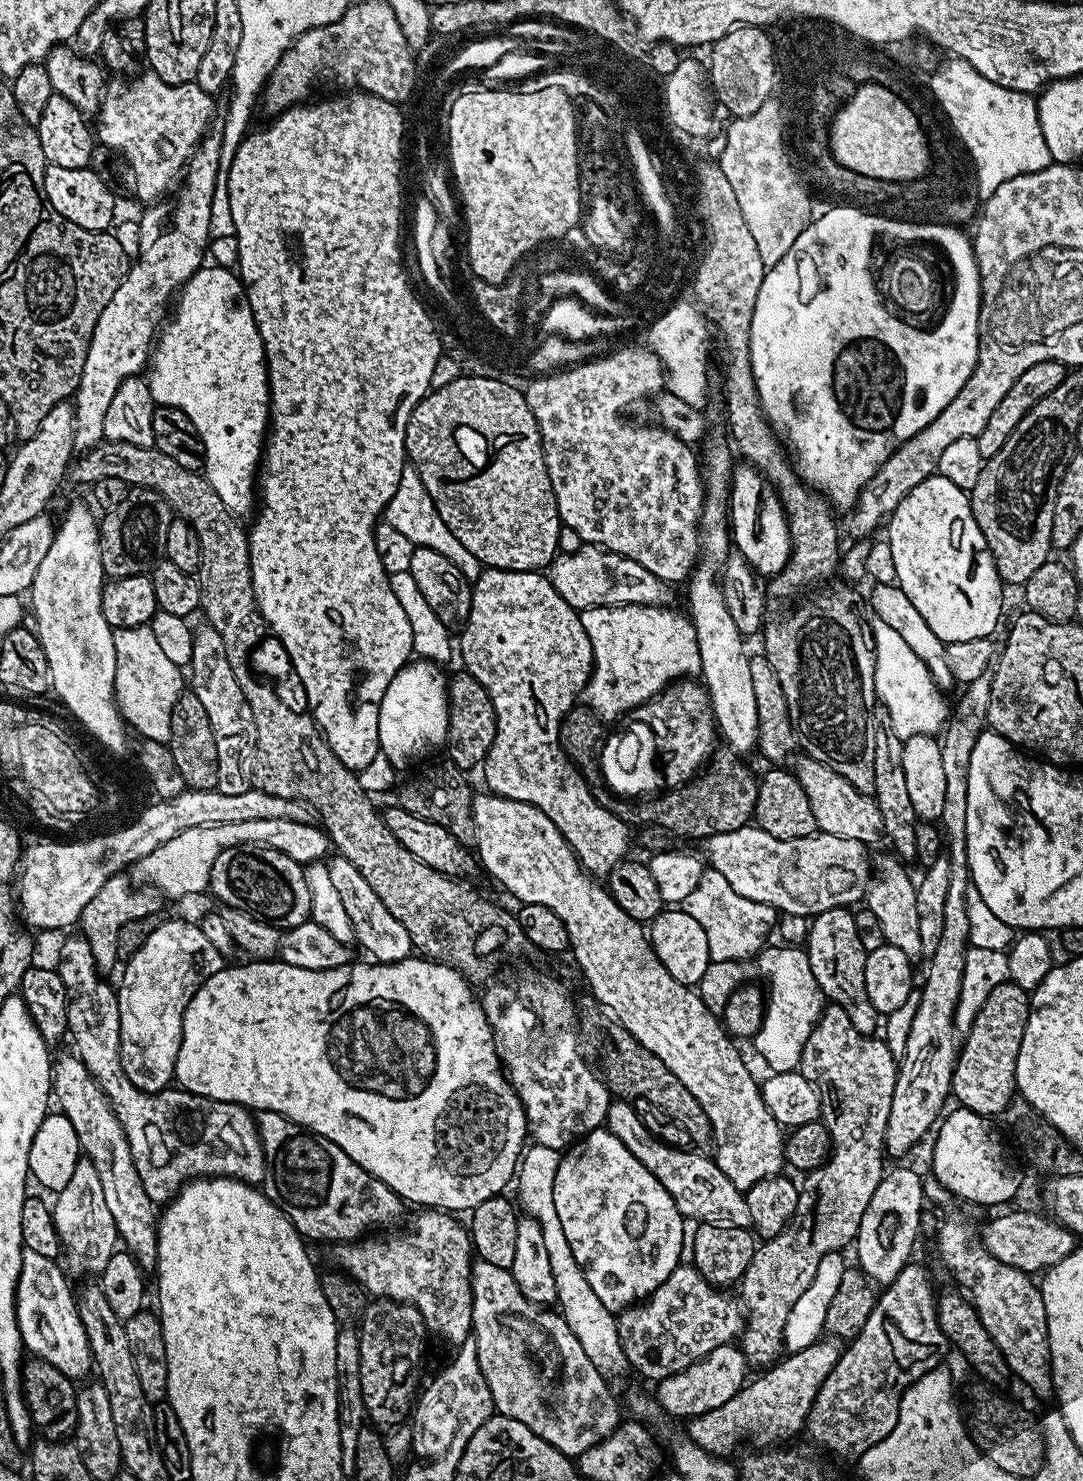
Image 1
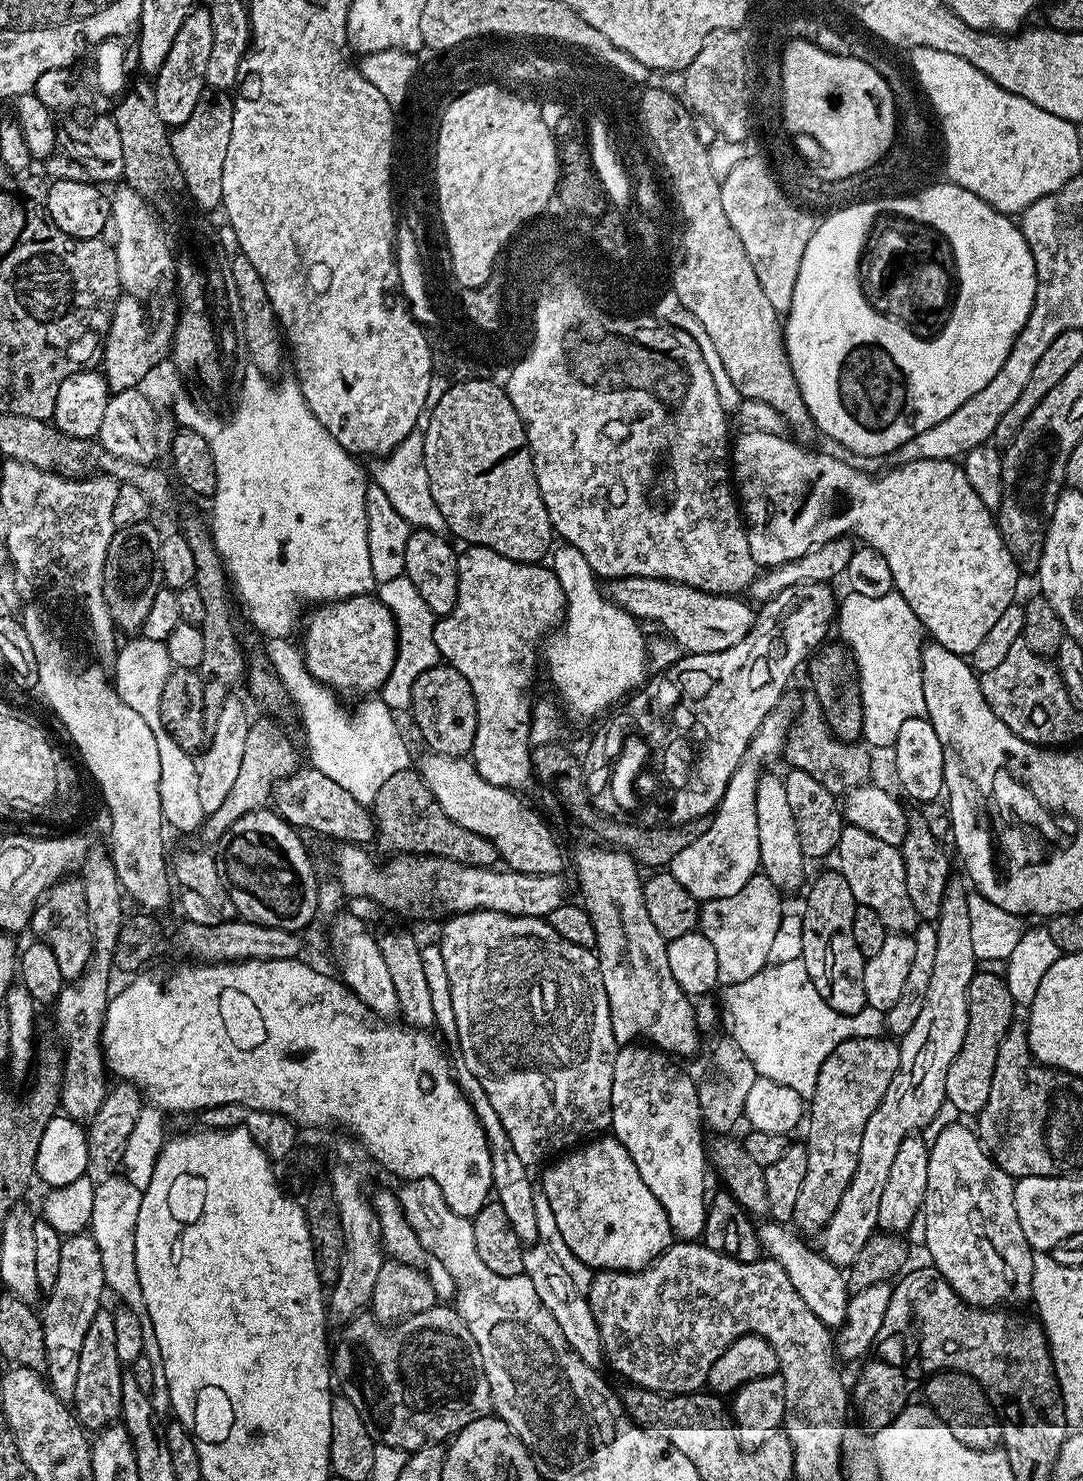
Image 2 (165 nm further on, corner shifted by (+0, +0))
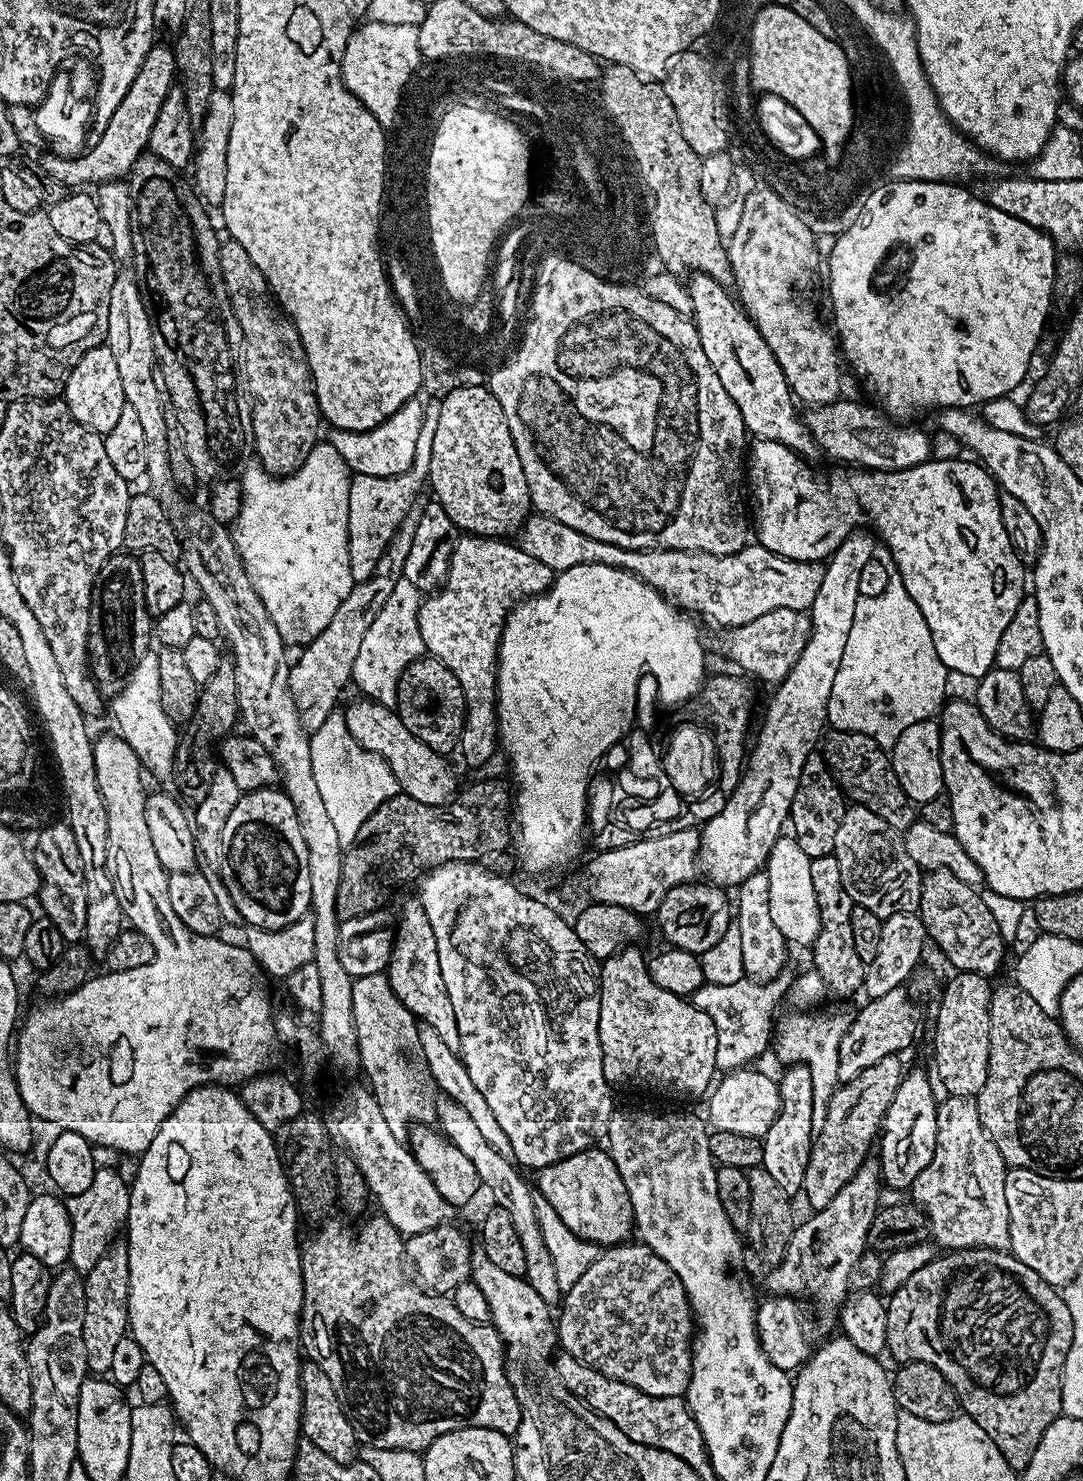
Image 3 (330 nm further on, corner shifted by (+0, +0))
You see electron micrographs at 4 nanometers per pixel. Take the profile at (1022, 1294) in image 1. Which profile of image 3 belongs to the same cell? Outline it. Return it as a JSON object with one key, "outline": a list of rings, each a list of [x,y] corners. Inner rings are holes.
{"outline":[[[948,1096],[936,1110],[938,1134],[934,1158],[930,1166],[914,1178],[910,1189],[911,1199],[928,1215],[930,1236],[941,1249],[1008,1248],[1010,1242],[1010,1210],[1006,1210],[1006,1165],[998,1146],[986,1134],[978,1118],[978,1106],[970,1096]]]}

